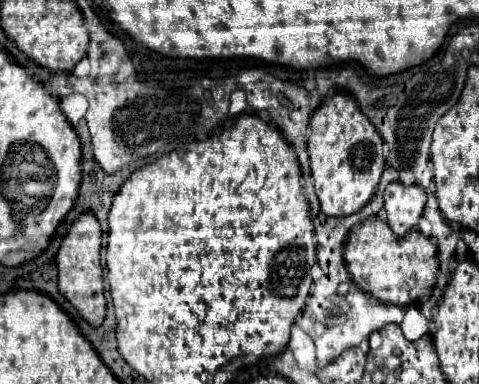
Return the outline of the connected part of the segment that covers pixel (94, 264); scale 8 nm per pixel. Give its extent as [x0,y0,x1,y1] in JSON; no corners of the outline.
[56,213,106,327]

